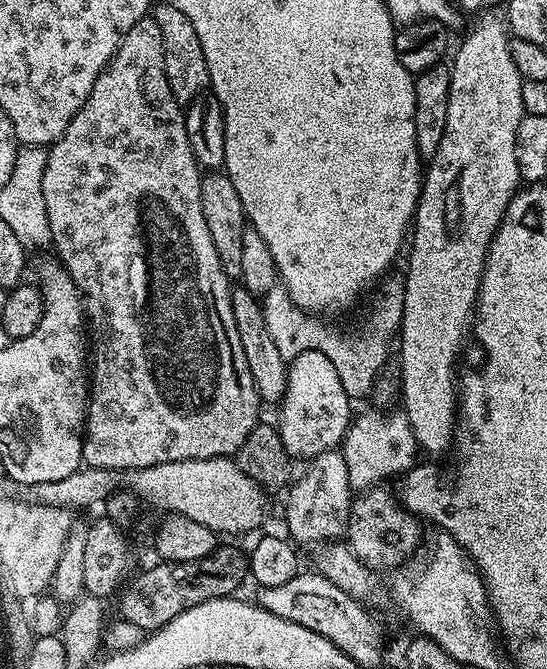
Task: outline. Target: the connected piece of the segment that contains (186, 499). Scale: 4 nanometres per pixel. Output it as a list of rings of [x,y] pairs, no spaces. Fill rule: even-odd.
[[[216,457],[214,459],[192,459],[179,460],[178,462],[166,462],[155,464],[152,467],[110,469],[110,468],[89,468],[81,467],[74,474],[62,478],[58,482],[40,483],[33,487],[32,492],[41,503],[56,505],[59,508],[76,510],[86,508],[101,501],[107,501],[115,492],[124,489],[131,492],[137,499],[142,498],[150,505],[168,514],[182,515],[193,518],[202,525],[218,533],[223,532],[246,532],[254,529],[264,518],[266,500],[263,487],[249,478],[231,457]]]

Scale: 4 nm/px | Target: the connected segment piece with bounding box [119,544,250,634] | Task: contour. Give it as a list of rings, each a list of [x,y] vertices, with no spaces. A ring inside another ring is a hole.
[[[234,545],[217,546],[206,558],[194,562],[156,562],[153,568],[133,575],[123,589],[119,615],[126,622],[140,626],[146,634],[165,628],[180,612],[190,610],[207,600],[231,597],[249,579],[248,552]],[[132,580],[132,581],[131,581]],[[128,588],[128,589],[127,589]]]

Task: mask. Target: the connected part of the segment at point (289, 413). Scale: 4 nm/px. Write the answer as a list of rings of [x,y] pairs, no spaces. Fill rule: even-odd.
[[[321,352],[298,354],[288,366],[288,385],[284,391],[283,401],[278,408],[280,411],[278,427],[282,446],[286,446],[288,455],[297,461],[308,462],[313,456],[337,449],[349,429],[348,404],[350,405],[350,400],[345,396],[340,380],[333,379],[331,381],[332,400],[312,400],[312,368],[314,371],[320,372],[323,368],[327,369],[328,367],[326,354]]]

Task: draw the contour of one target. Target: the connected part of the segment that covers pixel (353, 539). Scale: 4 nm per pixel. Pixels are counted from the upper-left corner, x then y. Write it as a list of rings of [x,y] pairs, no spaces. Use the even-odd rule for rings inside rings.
[[[373,486],[361,491],[352,501],[352,513],[348,519],[346,543],[352,553],[373,570],[395,570],[417,555],[422,544],[421,521],[407,507],[398,503],[397,497],[384,486]]]

